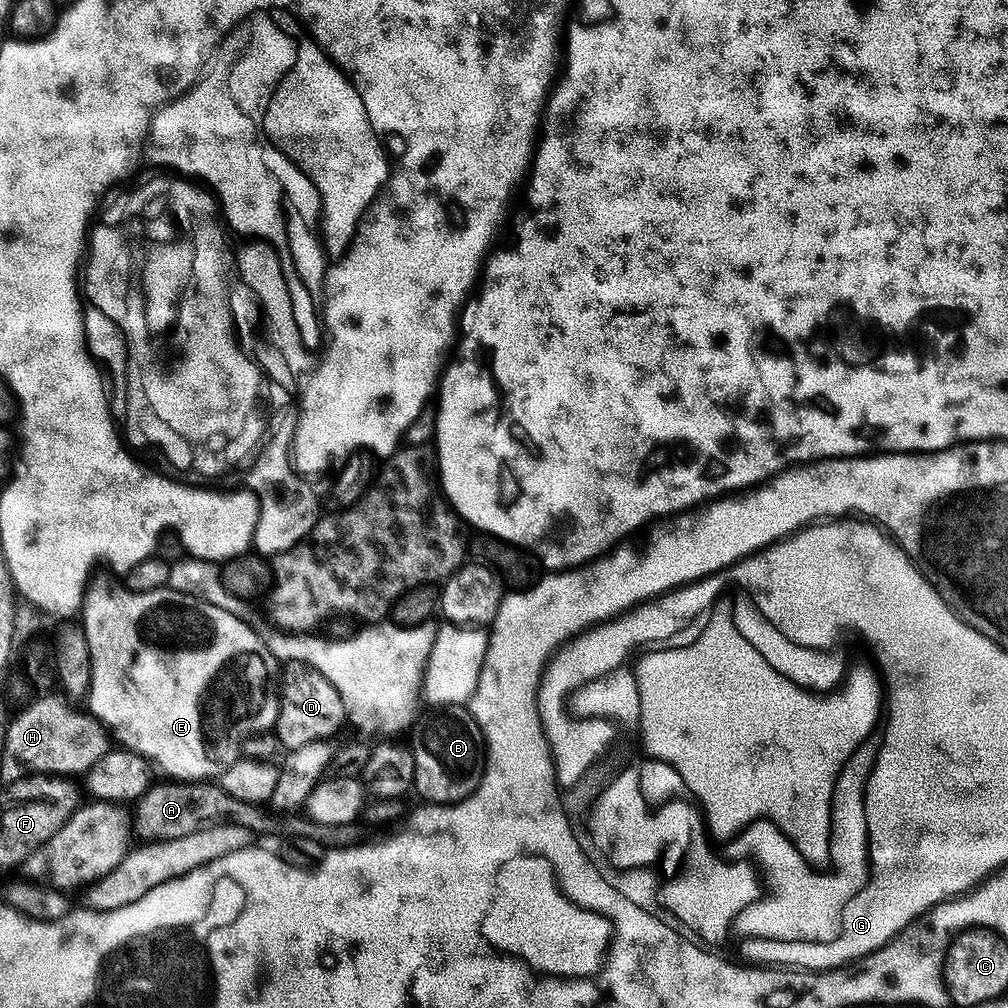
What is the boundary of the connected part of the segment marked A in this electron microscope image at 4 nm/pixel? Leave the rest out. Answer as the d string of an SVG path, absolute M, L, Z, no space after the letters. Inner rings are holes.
M164 782L168 784L153 783L143 796L135 801L136 808L130 812L130 828L135 839L140 842L153 840L169 840L170 838L183 838L186 834L198 834L198 830L206 830L219 824L237 824L243 828L253 829L254 824L260 820L261 809L255 804L246 804L230 798L226 790L222 790L216 782Z

